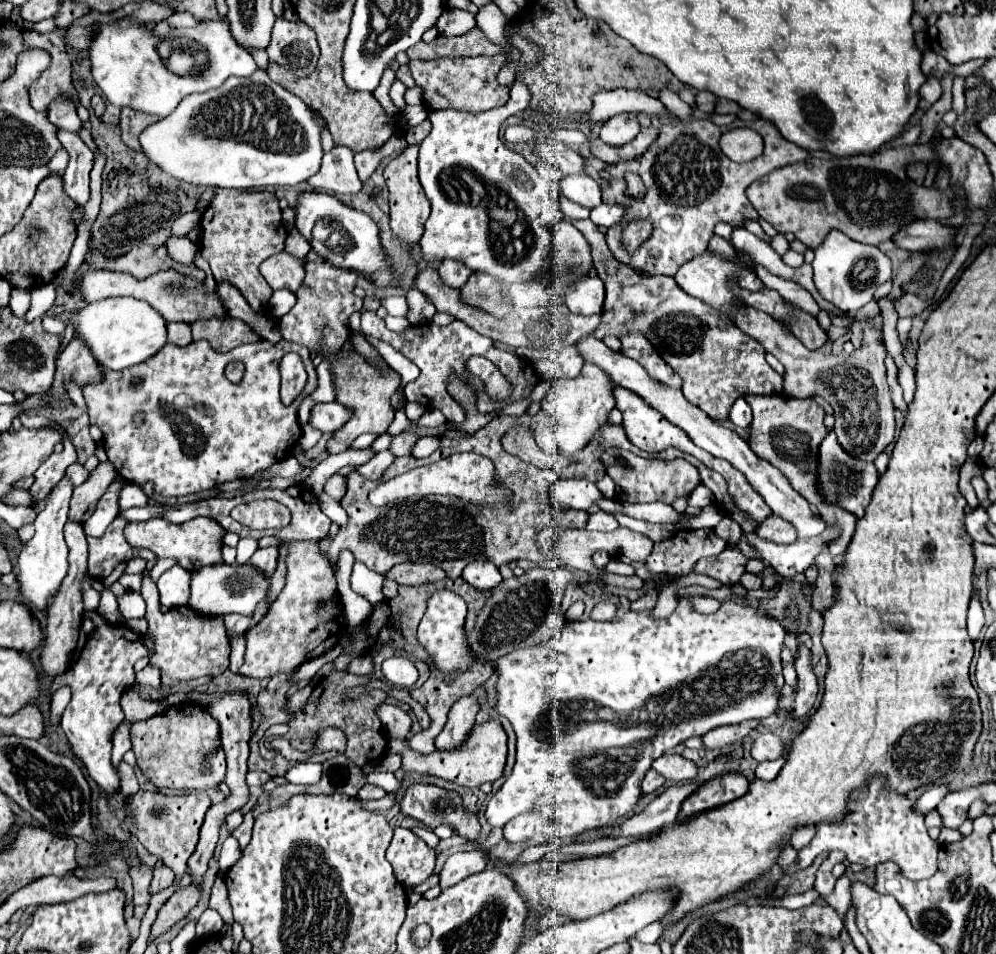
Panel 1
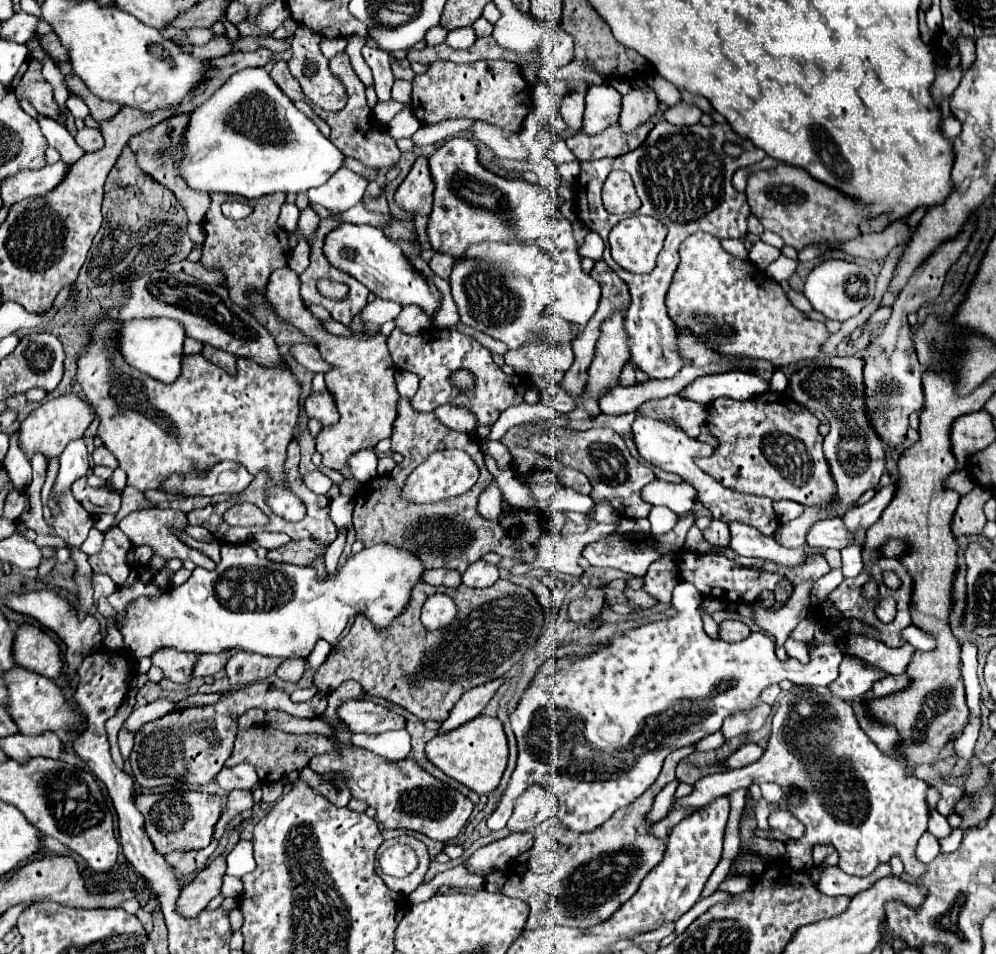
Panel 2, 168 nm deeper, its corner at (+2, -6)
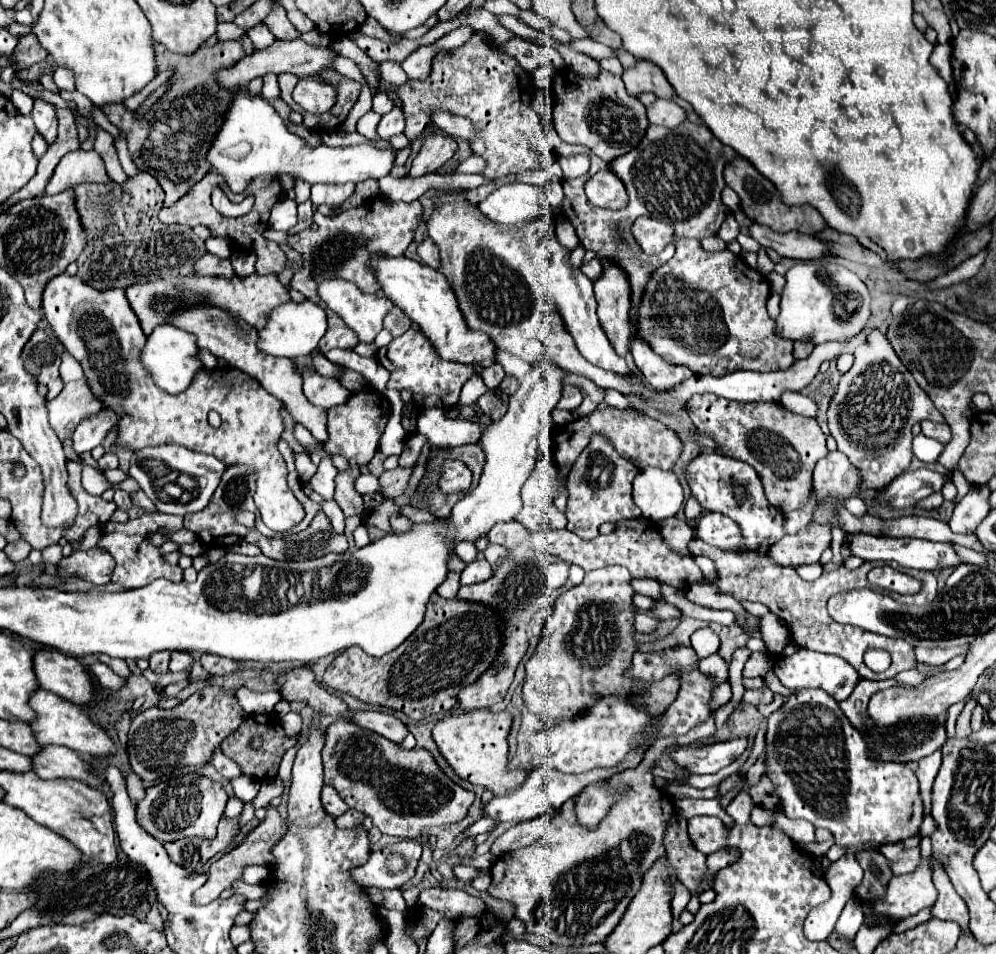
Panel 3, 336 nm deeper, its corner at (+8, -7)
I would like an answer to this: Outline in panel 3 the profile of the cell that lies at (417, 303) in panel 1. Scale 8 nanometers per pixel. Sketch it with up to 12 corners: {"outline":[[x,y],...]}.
{"outline":[[398,307],[384,317],[386,327],[394,337],[406,333],[412,325]]}

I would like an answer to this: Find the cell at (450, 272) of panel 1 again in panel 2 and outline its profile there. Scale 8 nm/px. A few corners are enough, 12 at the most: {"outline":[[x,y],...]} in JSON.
{"outline":[[434,252],[428,262],[436,276],[448,280],[454,258]]}

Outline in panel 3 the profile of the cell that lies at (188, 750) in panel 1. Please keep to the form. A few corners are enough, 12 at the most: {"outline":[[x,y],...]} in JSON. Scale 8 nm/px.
{"outline":[[222,687],[150,707],[128,731],[132,771],[152,785],[206,765],[244,709]]}

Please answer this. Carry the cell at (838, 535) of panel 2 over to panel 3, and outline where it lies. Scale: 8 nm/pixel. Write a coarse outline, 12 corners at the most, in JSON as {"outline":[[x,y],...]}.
{"outline":[[848,537],[864,561],[896,561],[908,569],[962,563],[950,543],[926,539]]}

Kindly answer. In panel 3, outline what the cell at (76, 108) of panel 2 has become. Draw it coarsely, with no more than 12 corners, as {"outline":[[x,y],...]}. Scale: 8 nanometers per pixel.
{"outline":[[56,69],[54,83],[62,91],[74,91],[68,69]]}

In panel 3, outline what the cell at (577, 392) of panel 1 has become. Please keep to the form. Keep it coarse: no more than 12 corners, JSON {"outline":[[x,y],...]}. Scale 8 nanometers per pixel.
{"outline":[[602,261],[600,325],[620,357],[630,349],[628,281]]}

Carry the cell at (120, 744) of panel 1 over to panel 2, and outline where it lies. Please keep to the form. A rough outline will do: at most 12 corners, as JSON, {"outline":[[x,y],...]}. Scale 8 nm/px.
{"outline":[[158,698],[134,708],[124,728],[136,732],[146,722],[162,718],[176,708],[170,698]]}

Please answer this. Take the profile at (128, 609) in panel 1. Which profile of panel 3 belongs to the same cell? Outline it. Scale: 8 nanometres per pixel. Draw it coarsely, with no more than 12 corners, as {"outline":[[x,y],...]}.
{"outline":[[106,533],[98,545],[112,553],[112,583],[138,589],[156,579],[182,581],[140,535]]}

